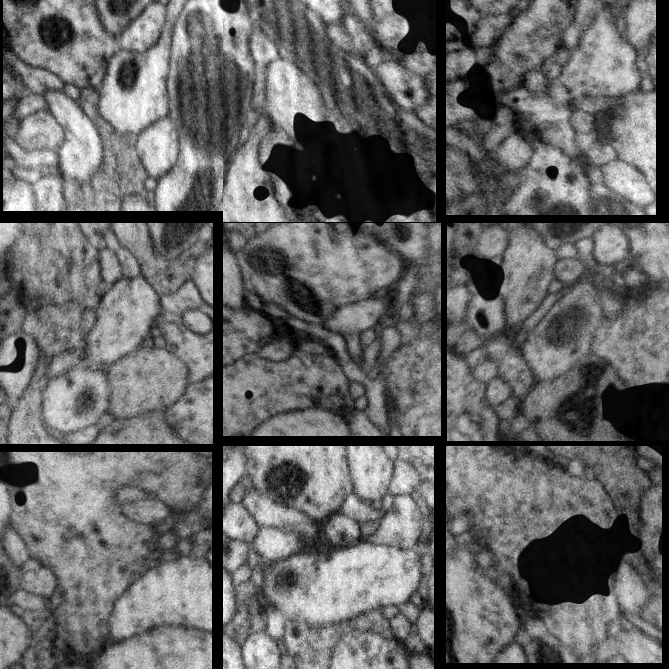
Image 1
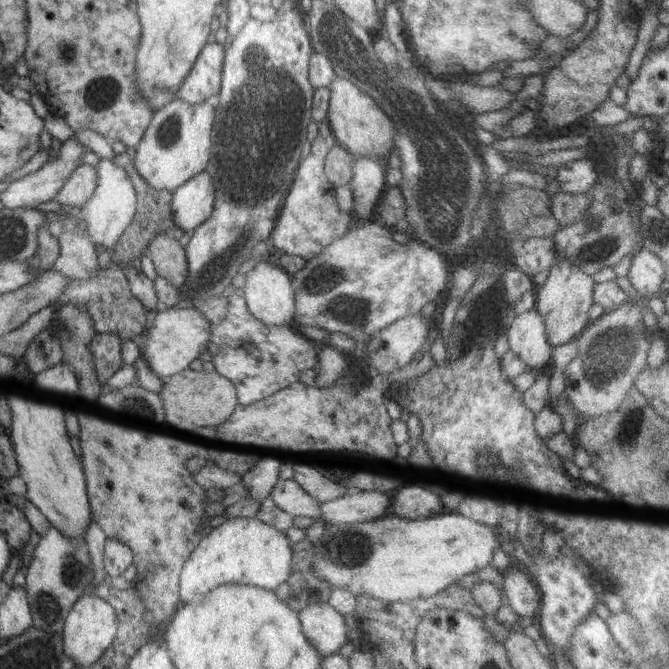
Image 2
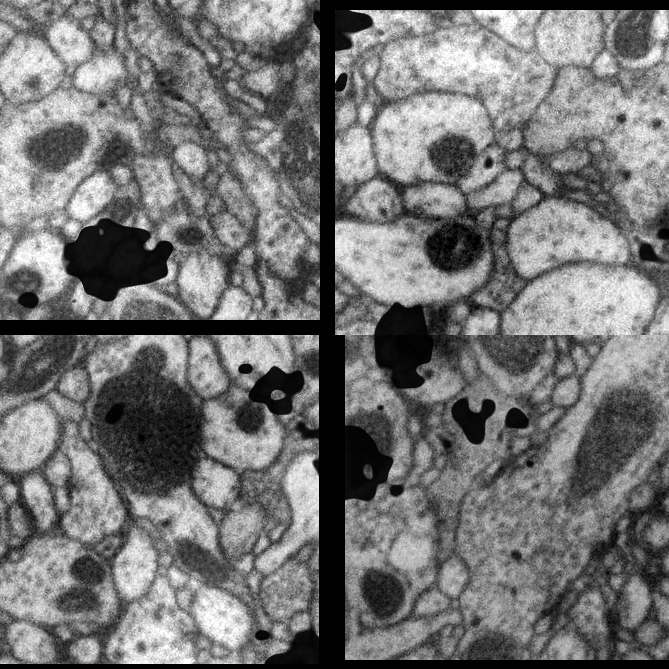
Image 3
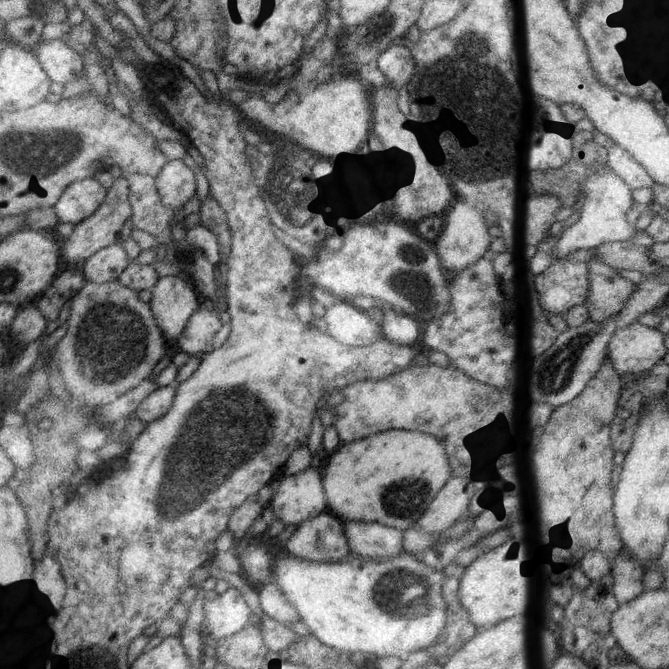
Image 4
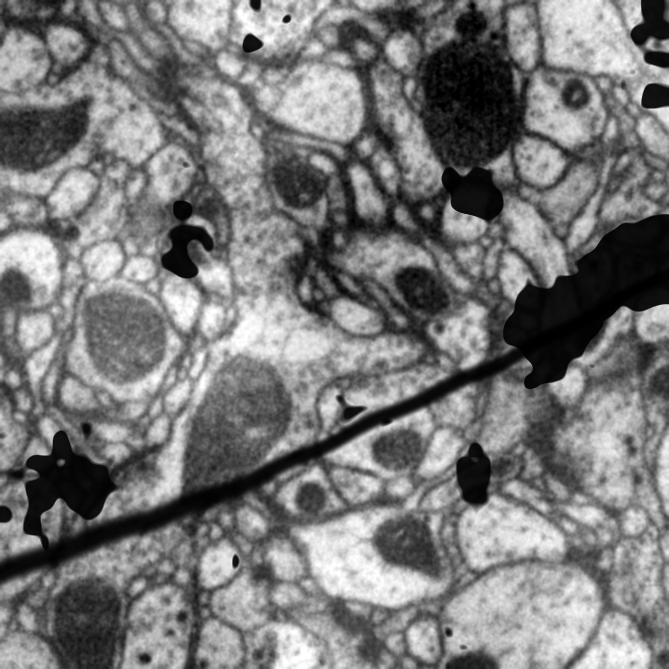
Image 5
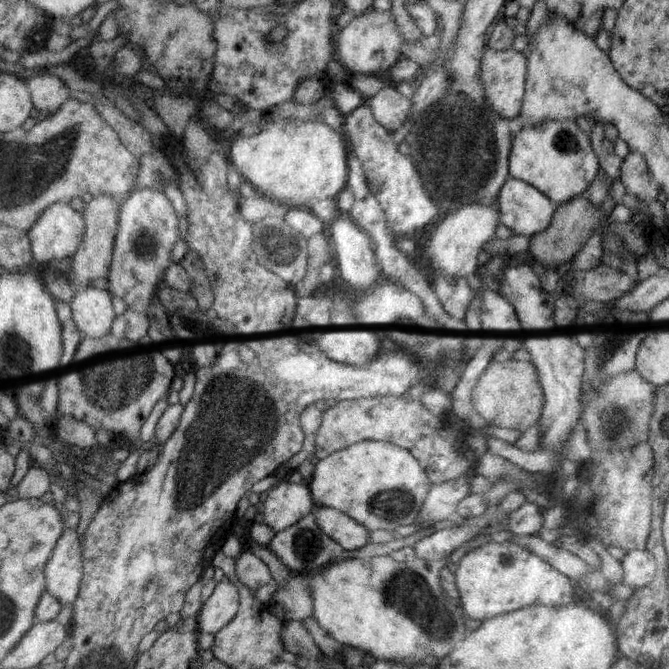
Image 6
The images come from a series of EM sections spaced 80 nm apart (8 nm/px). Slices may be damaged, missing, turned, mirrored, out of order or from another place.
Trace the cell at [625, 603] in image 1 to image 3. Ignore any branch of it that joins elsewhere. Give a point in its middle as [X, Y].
[455, 576]

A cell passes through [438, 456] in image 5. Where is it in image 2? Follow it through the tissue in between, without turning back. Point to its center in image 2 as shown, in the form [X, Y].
[318, 489]

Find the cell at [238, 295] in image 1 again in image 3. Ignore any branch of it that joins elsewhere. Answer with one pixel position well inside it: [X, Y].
[135, 565]

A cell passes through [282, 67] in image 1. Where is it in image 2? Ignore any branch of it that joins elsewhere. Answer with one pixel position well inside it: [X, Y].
[354, 121]

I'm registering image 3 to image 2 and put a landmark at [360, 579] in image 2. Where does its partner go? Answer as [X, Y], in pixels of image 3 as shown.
[440, 279]

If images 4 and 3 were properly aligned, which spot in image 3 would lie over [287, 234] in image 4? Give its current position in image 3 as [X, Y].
[307, 214]

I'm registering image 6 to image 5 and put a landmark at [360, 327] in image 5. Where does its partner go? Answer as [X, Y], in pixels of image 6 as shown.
[339, 350]

